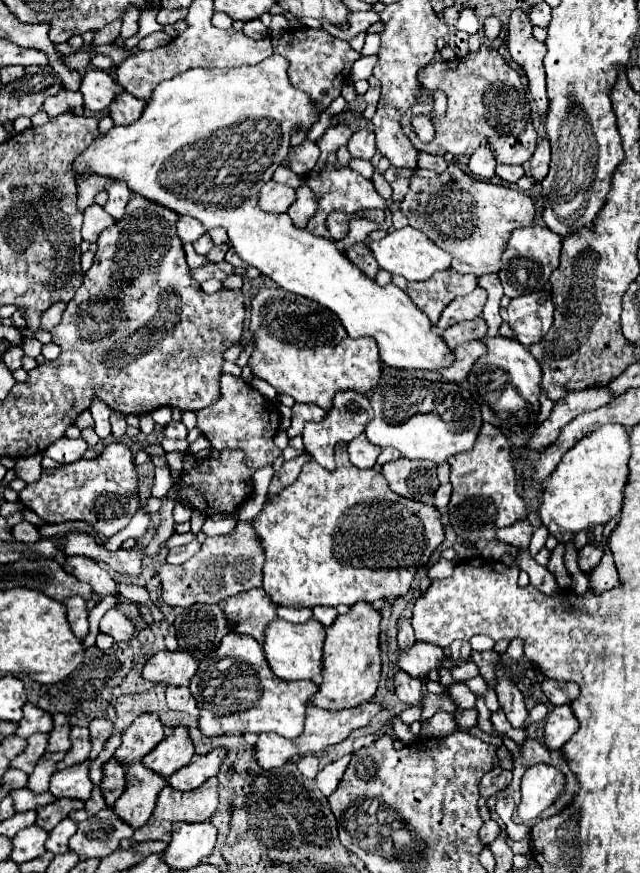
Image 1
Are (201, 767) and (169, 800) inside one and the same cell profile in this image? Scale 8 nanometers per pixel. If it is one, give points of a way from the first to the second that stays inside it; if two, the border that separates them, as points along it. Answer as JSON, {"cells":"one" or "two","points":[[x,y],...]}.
{"cells":"two","points":[[168,784],[174,790],[189,792],[201,788],[209,779],[216,777]]}

